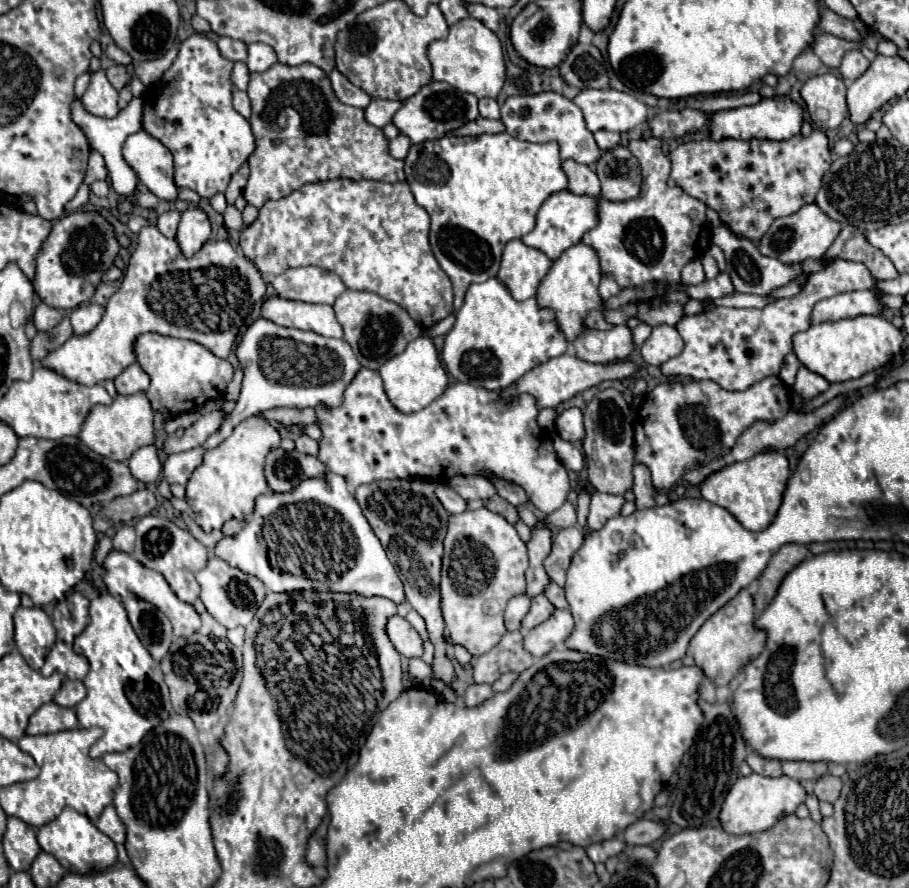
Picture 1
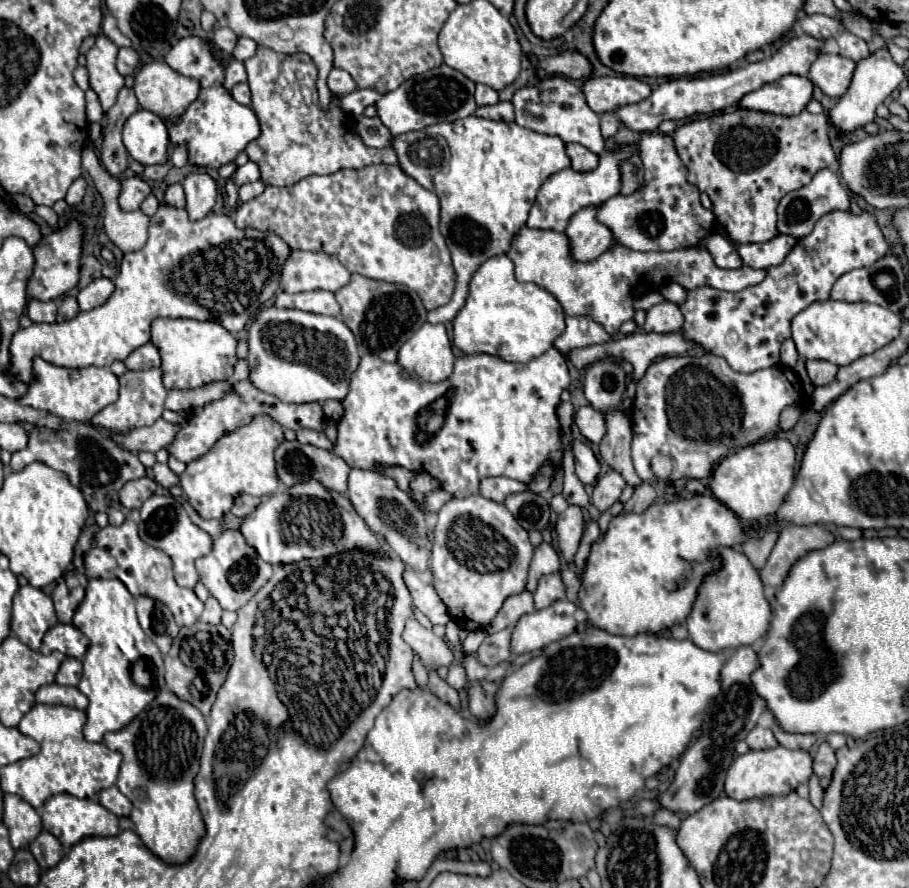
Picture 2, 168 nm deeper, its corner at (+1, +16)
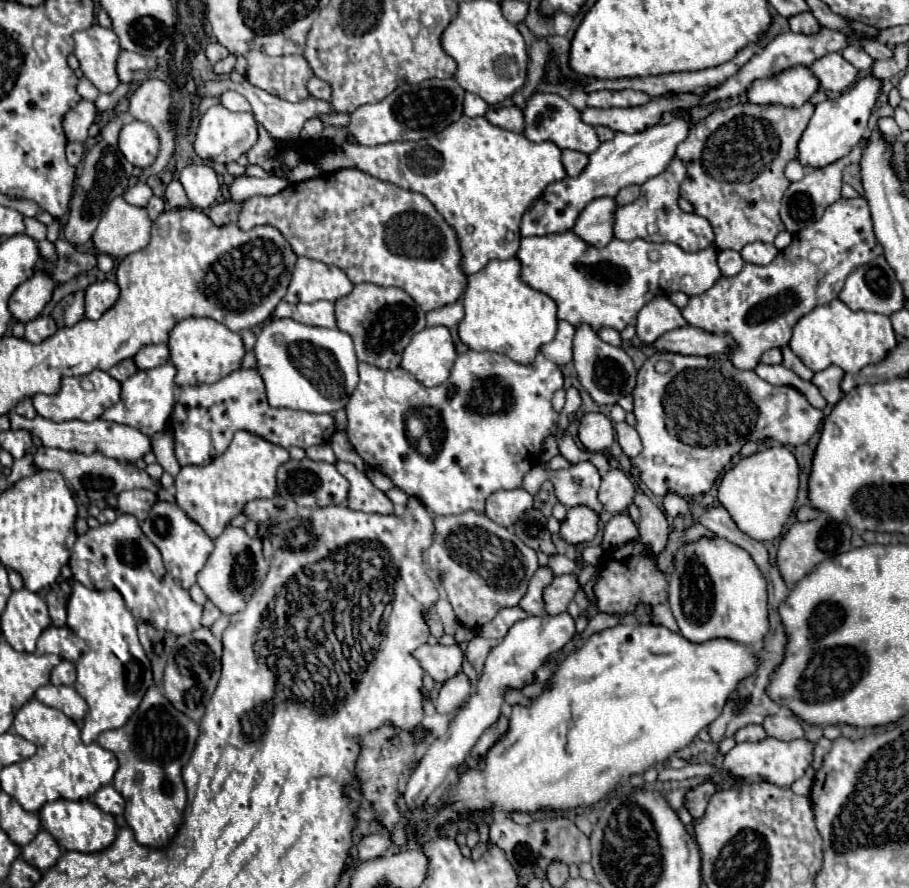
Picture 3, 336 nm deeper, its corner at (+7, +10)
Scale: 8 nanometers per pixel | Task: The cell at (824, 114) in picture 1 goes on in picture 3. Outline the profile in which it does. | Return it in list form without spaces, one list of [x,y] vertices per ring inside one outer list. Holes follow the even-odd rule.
[[[839,52],[825,54],[823,58],[811,64],[811,70],[819,78],[825,90],[837,92],[837,94],[849,90],[849,86],[855,84],[857,74],[859,74],[859,70],[851,66]]]

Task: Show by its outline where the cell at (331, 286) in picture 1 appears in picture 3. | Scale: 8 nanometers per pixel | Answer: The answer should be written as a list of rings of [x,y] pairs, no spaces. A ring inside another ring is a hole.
[[[299,258],[285,300],[291,304],[317,302],[317,300],[335,302],[347,296],[351,290],[353,284],[339,268],[327,266],[311,258]]]

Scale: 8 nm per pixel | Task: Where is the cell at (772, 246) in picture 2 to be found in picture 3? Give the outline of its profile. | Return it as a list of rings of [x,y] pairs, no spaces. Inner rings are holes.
[[[751,242],[741,250],[741,256],[745,262],[751,264],[769,264],[777,256],[777,248],[767,242]]]

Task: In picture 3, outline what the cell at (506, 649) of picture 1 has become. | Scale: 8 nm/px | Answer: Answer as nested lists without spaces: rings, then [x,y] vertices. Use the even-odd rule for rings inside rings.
[[[475,636],[473,640],[469,640],[469,646],[467,646],[467,650],[465,650],[465,656],[467,656],[467,660],[473,664],[473,668],[475,668],[477,672],[483,670],[483,662],[485,662],[489,650],[491,650],[495,644],[497,644],[497,642],[489,640],[489,638],[481,638],[481,636]]]

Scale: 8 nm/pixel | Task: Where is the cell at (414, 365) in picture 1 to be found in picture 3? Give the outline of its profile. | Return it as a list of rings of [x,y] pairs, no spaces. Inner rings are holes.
[[[435,326],[413,336],[403,352],[401,368],[413,374],[423,386],[439,386],[449,378],[455,358],[457,352],[449,328]]]

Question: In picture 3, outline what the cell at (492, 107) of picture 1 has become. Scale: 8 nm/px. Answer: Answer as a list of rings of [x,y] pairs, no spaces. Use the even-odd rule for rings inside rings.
[[[465,94],[465,100],[463,100],[463,114],[469,116],[469,118],[475,118],[475,116],[483,116],[487,112],[487,104],[477,96],[477,94]]]

